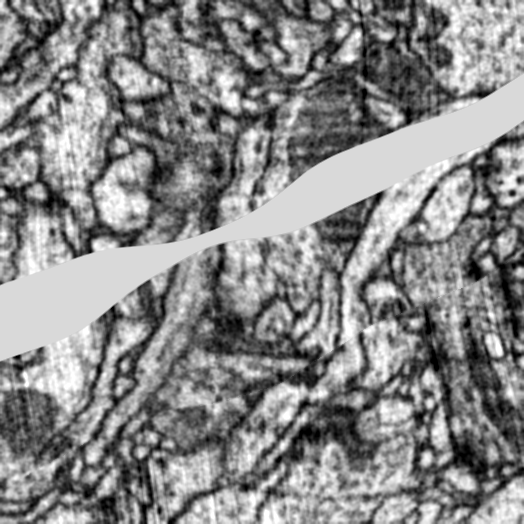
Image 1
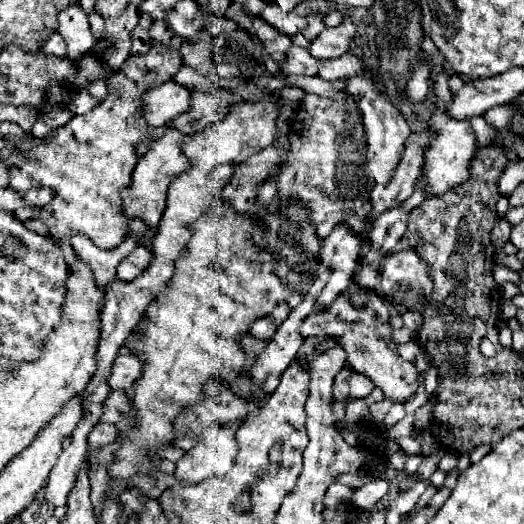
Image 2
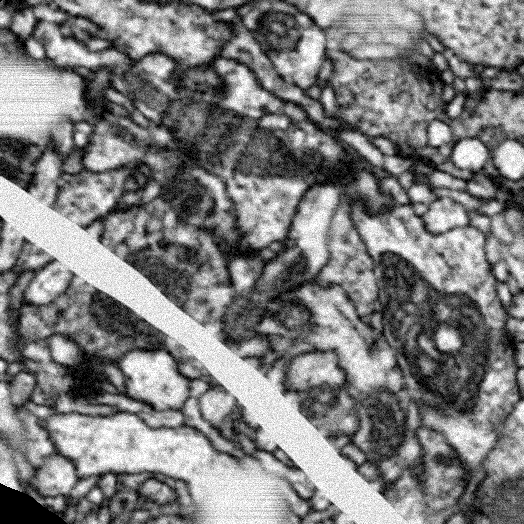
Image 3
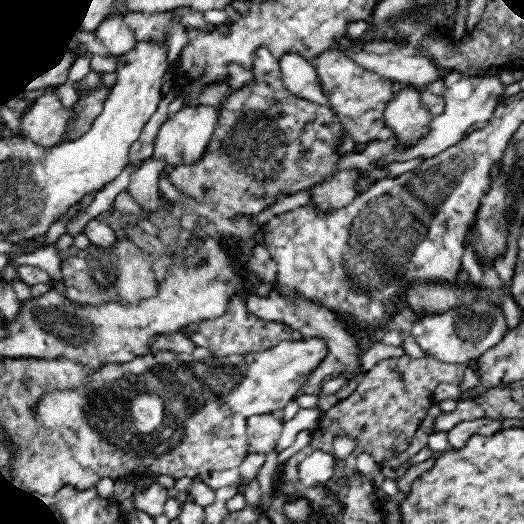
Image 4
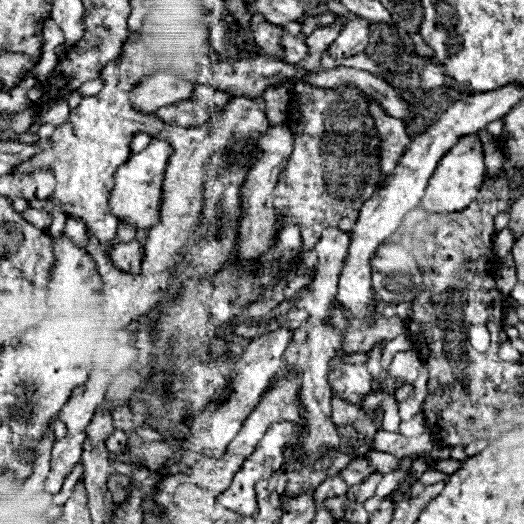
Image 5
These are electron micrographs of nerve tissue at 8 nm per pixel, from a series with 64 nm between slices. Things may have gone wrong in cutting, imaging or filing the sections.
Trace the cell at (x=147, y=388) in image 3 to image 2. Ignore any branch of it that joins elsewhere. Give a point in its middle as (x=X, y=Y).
(x=145, y=200)

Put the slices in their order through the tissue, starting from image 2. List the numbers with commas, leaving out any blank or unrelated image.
2, 5, 1, 4, 3

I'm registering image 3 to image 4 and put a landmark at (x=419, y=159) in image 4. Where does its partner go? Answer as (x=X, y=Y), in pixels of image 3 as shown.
(x=141, y=123)

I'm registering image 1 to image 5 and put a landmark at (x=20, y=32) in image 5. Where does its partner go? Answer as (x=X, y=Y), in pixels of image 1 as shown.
(x=0, y=14)

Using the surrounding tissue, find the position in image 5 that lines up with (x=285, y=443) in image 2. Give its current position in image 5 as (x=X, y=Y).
(x=280, y=433)

